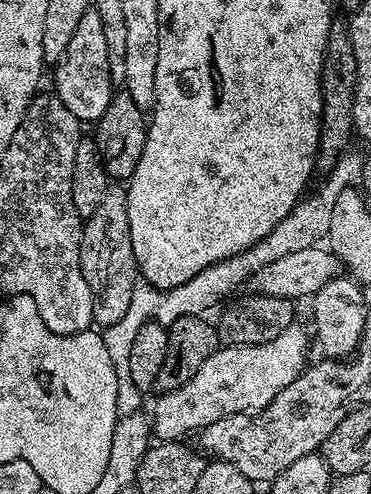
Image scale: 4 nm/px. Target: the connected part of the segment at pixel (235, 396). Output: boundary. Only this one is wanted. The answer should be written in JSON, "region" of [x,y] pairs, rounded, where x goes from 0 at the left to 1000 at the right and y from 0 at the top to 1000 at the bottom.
{"region":[[[792,656],[752,672],[752,680],[741,680],[741,688],[720,696],[596,700],[577,717],[558,721],[547,745],[536,745],[536,753],[526,753],[526,761],[515,761],[504,777],[426,804],[426,814],[415,818],[412,830],[407,828],[410,877],[437,895],[472,895],[496,889],[501,885],[496,879],[518,881],[558,858],[580,858],[580,850],[601,850],[625,838],[690,834],[730,818],[730,810],[741,810],[741,802],[752,802],[752,794],[763,794],[763,785],[784,777],[784,769],[795,769],[822,751],[827,739],[822,715],[833,709],[833,692],[838,700],[838,684],[827,668],[825,676],[809,656]]]}

